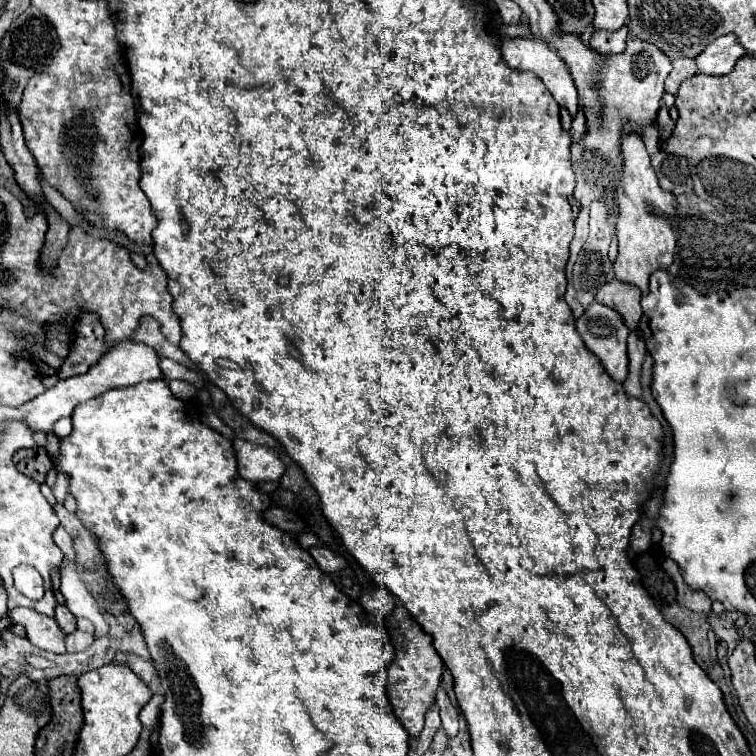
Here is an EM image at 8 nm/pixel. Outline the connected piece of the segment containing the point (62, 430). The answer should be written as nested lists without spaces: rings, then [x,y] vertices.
[[[61,418],[61,420],[57,420],[57,422],[53,424],[53,432],[55,432],[59,438],[69,436],[71,430],[73,430],[73,426],[71,426],[71,418]]]

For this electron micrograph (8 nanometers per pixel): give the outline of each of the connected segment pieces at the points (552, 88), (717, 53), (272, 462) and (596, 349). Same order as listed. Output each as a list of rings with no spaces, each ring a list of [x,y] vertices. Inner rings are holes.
[[[513,38],[513,40],[501,40],[501,52],[505,62],[515,68],[515,70],[527,70],[527,72],[535,72],[547,86],[547,90],[551,92],[551,96],[555,98],[555,102],[561,108],[567,108],[571,116],[577,114],[579,110],[579,98],[577,98],[577,88],[573,84],[573,78],[569,74],[569,68],[565,66],[563,58],[547,44],[541,42],[537,38]]]
[[[725,34],[711,42],[699,56],[697,56],[697,68],[703,74],[727,74],[733,70],[735,62],[743,58],[747,50],[741,46],[735,34]]]
[[[235,438],[233,446],[237,450],[241,478],[251,482],[279,480],[281,474],[285,472],[285,466],[275,450],[259,446],[259,444],[251,444],[243,438]]]
[[[599,302],[589,304],[589,308],[583,312],[583,316],[575,322],[575,328],[579,336],[583,338],[587,350],[591,350],[603,364],[605,372],[611,376],[613,382],[623,382],[627,378],[627,336],[629,328],[625,326],[623,318],[609,306],[603,306]]]

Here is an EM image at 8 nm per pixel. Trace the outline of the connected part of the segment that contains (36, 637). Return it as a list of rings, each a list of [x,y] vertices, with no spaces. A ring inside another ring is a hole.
[[[29,610],[27,614],[15,614],[11,612],[13,622],[21,622],[27,630],[27,638],[43,650],[51,650],[55,654],[63,654],[65,652],[65,634],[61,632],[61,628],[57,626],[55,618],[49,618],[45,614],[39,614],[35,610]]]

